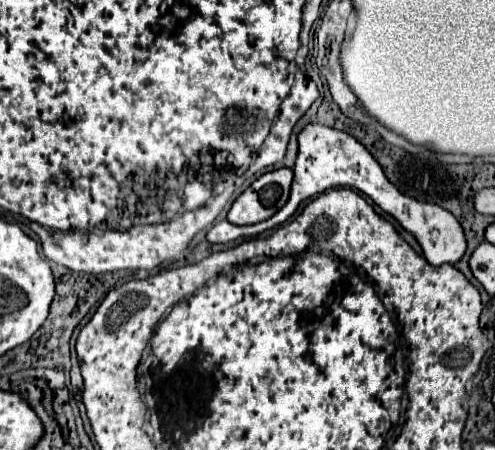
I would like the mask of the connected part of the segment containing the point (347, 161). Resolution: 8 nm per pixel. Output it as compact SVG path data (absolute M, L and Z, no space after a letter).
M310 122L302 128L302 132L298 134L298 158L296 158L296 166L294 166L294 182L292 182L292 192L290 192L290 200L268 220L258 222L258 224L250 224L250 226L236 226L230 224L228 220L216 222L210 232L208 232L208 242L212 244L226 244L238 238L250 238L256 236L264 230L270 230L282 222L286 222L298 208L300 202L322 194L328 188L336 188L336 186L350 186L356 188L358 192L370 196L374 200L374 204L378 204L386 214L394 216L400 226L410 232L418 244L422 246L424 258L432 264L432 266L442 266L442 264L454 264L462 258L464 250L466 250L466 240L464 240L464 232L460 222L444 208L430 204L430 202L420 202L414 200L406 194L402 194L386 176L384 170L380 168L380 164L376 162L376 158L372 154L368 154L368 150L348 132L318 124L318 122Z

